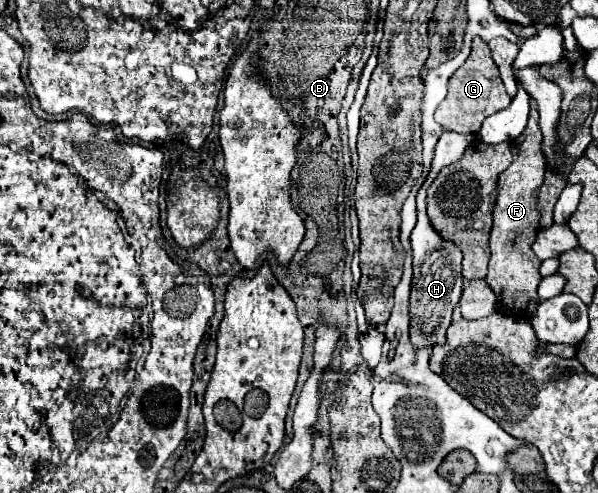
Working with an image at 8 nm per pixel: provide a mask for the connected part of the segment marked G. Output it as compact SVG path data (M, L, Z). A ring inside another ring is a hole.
M475 37L471 45L471 55L463 63L463 67L459 67L459 71L455 71L455 75L451 75L449 79L447 99L443 99L443 103L437 107L435 121L449 131L477 133L481 129L483 119L503 111L509 103L511 103L511 97L507 95L505 85L499 77L499 69L491 57L489 45L481 37Z

